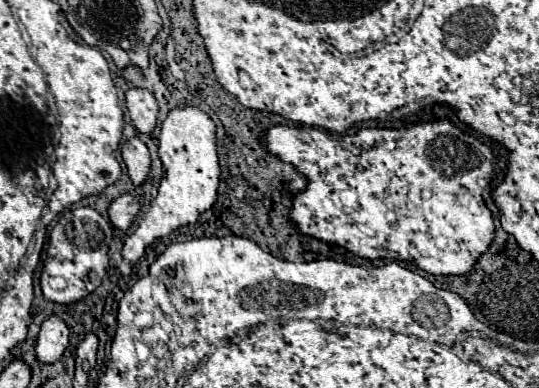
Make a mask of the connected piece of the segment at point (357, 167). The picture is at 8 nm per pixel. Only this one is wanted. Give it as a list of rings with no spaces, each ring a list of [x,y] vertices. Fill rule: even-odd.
[[[429,121],[429,123],[419,123],[419,125],[407,125],[407,127],[401,127],[401,129],[361,129],[355,135],[341,135],[341,137],[333,137],[333,135],[329,135],[329,131],[319,129],[319,127],[277,125],[277,127],[269,129],[261,137],[261,141],[263,141],[263,145],[267,147],[269,153],[273,153],[279,159],[291,163],[309,181],[307,189],[303,193],[295,195],[293,209],[291,209],[291,221],[305,235],[313,235],[315,239],[321,239],[321,241],[327,241],[327,243],[337,243],[337,245],[349,249],[351,253],[355,253],[363,259],[393,259],[393,261],[413,263],[413,265],[417,265],[419,269],[423,269],[431,275],[465,275],[467,271],[473,269],[479,255],[483,255],[493,241],[493,233],[495,233],[493,217],[491,217],[491,211],[483,203],[483,189],[493,177],[493,161],[495,161],[493,151],[479,137],[465,135],[461,129],[457,129],[449,121]],[[384,143],[389,145],[389,149],[395,149],[393,155],[389,153],[389,157],[385,157],[383,147],[381,147],[381,153],[379,153],[379,144],[383,145]]]

